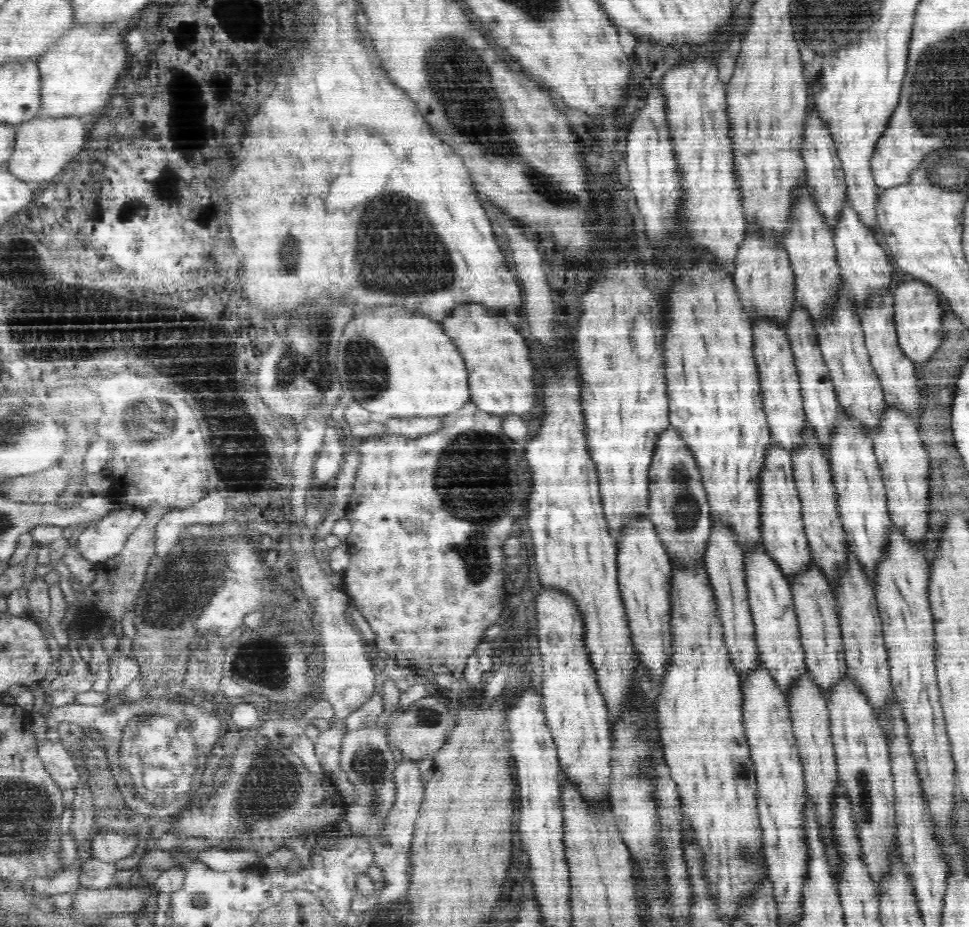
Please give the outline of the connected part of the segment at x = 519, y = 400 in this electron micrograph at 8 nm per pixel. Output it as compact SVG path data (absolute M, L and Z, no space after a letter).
M462 304L462 308L454 308L452 316L441 320L440 323L444 325L446 336L449 336L454 344L458 344L458 352L466 360L466 368L470 368L470 372L468 372L470 398L480 410L503 418L506 414L518 414L522 417L522 414L526 414L534 408L534 390L536 390L534 374L536 374L536 370L532 368L532 362L530 362L530 350L528 350L522 334L516 332L516 327L512 326L512 323L506 322L504 315L492 313L484 305Z

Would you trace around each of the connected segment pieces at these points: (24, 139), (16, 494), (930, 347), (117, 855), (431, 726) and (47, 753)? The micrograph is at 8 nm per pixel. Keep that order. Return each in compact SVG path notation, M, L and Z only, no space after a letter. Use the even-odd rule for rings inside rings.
M79 116L44 117L20 123L15 127L16 142L14 152L6 163L6 168L14 178L22 182L48 182L58 176L64 166L82 150L86 144L86 126Z
M50 468L40 474L10 480L3 494L10 500L36 504L54 503L66 488L69 474L63 468Z
M914 279L899 284L893 294L894 322L899 347L919 367L930 360L943 339L942 319L945 308L935 289L933 285Z
M114 831L98 832L91 837L87 856L92 856L105 863L115 863L132 854L136 843L135 836L126 836Z
M439 693L421 698L410 705L408 710L396 707L387 718L385 737L390 748L397 748L401 755L410 760L418 761L433 757L446 742L446 730L454 722L447 703Z
M60 740L39 742L37 755L46 772L61 789L76 788L79 781L79 772L73 758Z

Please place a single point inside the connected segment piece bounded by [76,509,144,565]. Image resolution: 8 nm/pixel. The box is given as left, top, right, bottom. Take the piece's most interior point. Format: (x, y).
(98, 544)

